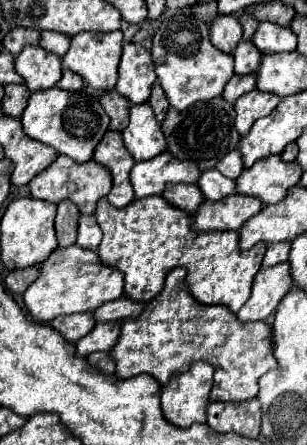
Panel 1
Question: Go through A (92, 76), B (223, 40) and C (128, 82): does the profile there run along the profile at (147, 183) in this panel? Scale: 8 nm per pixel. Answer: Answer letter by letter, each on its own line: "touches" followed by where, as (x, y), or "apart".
A: apart
B: apart
C: apart

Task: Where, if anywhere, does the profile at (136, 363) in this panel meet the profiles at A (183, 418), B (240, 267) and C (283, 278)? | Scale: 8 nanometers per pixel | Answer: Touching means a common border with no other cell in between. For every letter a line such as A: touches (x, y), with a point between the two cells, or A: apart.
A: touches (188, 370)
B: touches (189, 292)
C: touches (248, 321)

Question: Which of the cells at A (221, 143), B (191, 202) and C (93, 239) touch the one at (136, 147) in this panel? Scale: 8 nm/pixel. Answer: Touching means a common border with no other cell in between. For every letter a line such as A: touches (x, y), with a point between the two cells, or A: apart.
A: touches (159, 123)
B: apart
C: apart

